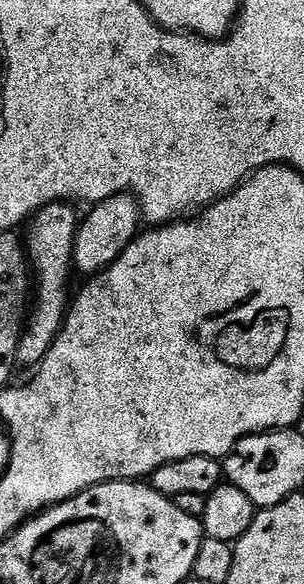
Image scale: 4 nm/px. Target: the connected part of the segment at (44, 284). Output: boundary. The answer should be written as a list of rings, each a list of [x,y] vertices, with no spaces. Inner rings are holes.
[[[67,202],[51,203],[37,211],[27,224],[26,230],[26,254],[31,270],[34,272],[34,307],[36,311],[29,310],[26,322],[20,332],[18,349],[16,350],[16,361],[19,366],[35,369],[46,357],[46,353],[52,348],[52,343],[58,337],[60,326],[64,324],[64,316],[70,306],[70,291],[68,295],[68,267],[70,271],[70,260],[72,258],[72,246],[76,240],[76,228],[78,226],[78,214],[75,206]]]

